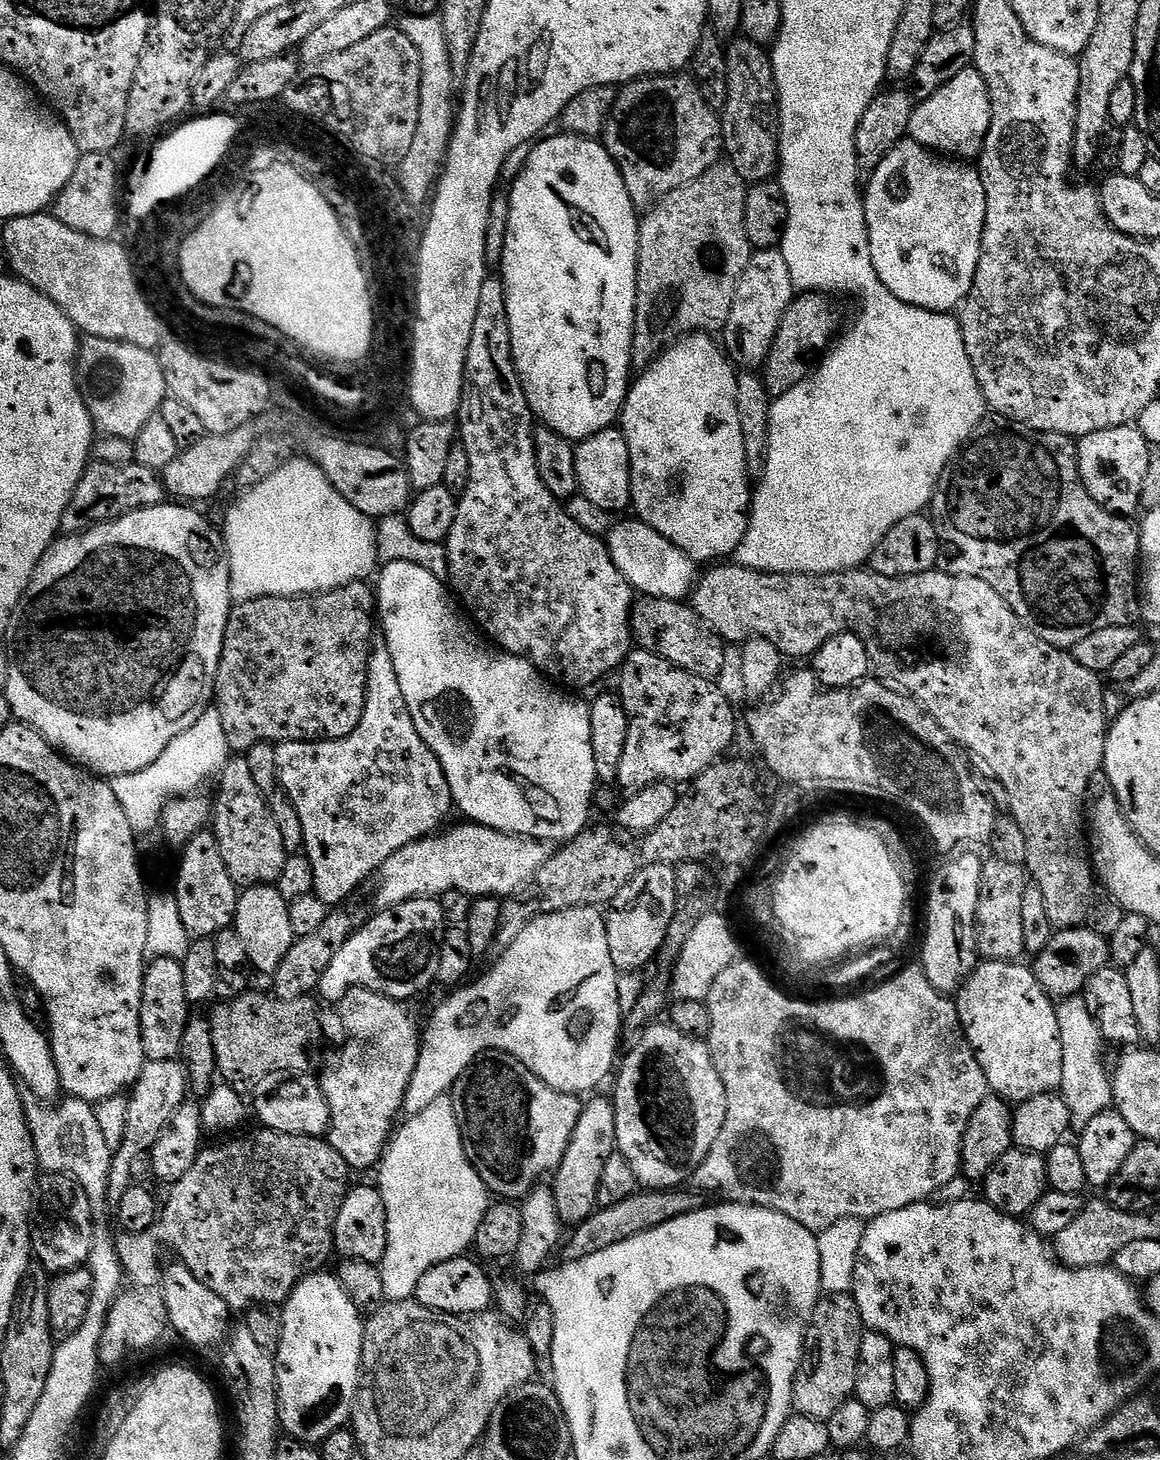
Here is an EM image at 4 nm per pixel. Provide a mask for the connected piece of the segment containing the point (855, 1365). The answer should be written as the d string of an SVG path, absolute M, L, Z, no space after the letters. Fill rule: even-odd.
M851 1294L825 1295L816 1303L816 1309L812 1311L812 1318L808 1321L808 1332L804 1335L804 1357L800 1359L800 1369L796 1371L796 1380L792 1383L792 1407L795 1415L827 1421L847 1400L853 1399L865 1331L858 1302Z

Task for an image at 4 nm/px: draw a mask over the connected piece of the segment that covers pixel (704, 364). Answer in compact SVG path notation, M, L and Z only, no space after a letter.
M693 334L665 347L641 371L644 373L631 381L618 417L618 428L629 447L630 504L633 509L636 507L635 515L695 562L720 562L735 553L748 529L754 495L750 484L748 488L750 462L746 458L742 422L738 422L738 372L733 361L724 357L725 349L712 338Z

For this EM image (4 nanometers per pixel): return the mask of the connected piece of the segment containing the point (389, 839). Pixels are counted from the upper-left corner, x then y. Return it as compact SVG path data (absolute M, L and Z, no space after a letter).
M373 647L372 655L368 658L368 692L364 695L364 717L362 718L362 722L358 725L356 729L354 729L346 738L342 738L341 740L317 740L315 742L309 742L307 740L286 740L283 741L283 743L281 743L277 748L280 748L276 752L276 776L278 779L280 779L279 787L283 790L283 792L285 792L285 794L287 794L287 796L289 796L289 798L291 798L294 810L298 810L298 818L302 818L302 834L304 835L304 847L302 849L302 852L303 855L308 857L309 862L311 862L313 866L312 892L315 893L315 896L327 906L343 905L340 903L342 903L343 900L346 899L347 896L350 895L351 892L354 891L355 888L358 887L359 884L362 883L368 875L371 874L371 872L373 875L373 873L379 870L386 862L386 858L390 858L391 856L393 856L394 853L396 853L398 850L402 850L408 844L415 844L418 840L423 840L425 838L431 837L433 833L437 831L437 829L435 830L435 828L438 827L439 824L447 818L448 811L453 811L454 801L452 799L452 791L450 790L450 786L446 782L442 766L438 762L438 758L435 756L435 754L433 754L430 750L430 746L426 746L426 742L422 738L422 734L418 734L418 730L414 726L414 718L410 718L410 710L406 706L406 698L402 698L402 688L398 686L398 674L394 674L394 662L390 658L390 654L388 653L387 647Z

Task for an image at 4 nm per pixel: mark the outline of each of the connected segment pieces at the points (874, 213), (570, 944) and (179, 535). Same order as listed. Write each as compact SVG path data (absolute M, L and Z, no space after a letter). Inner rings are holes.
M910 138L899 140L871 169L868 189L862 192L868 227L870 258L878 278L902 302L928 312L955 313L970 294L978 266L986 198L982 178L975 167L929 151Z
M595 907L568 908L564 912L546 912L536 916L514 938L514 942L508 948L499 953L496 965L485 974L481 980L473 979L463 986L457 987L453 996L448 996L432 1012L432 1021L422 1028L422 1043L420 1045L420 1057L418 1066L414 1066L414 1078L408 1084L406 1098L404 1099L404 1112L408 1116L418 1114L430 1102L434 1102L445 1094L451 1093L452 1088L460 1080L461 1074L470 1067L475 1060L480 1059L489 1050L493 1052L509 1052L514 1058L518 1058L538 1078L542 1078L548 1086L554 1086L559 1092L571 1092L573 1094L585 1094L591 1088L596 1088L608 1075L611 1077L614 1067L617 1065L616 1047L620 1044L620 1024L622 1028L622 1012L620 1016L620 980L616 977L617 961L612 959L610 942L606 942L606 926L604 916Z
M180 502L135 508L132 512L123 512L121 516L114 516L75 534L64 534L53 540L37 561L36 568L3 629L8 677L4 680L2 692L8 698L13 717L19 723L33 728L48 743L48 747L56 749L73 764L101 778L131 776L154 763L162 750L166 750L166 746L174 742L178 734L186 731L199 718L202 711L200 703L204 700L204 683L207 680L209 683L210 673L220 664L228 615L234 607L230 566L221 533L217 529L215 532L208 525L207 518L192 508L195 507Z

